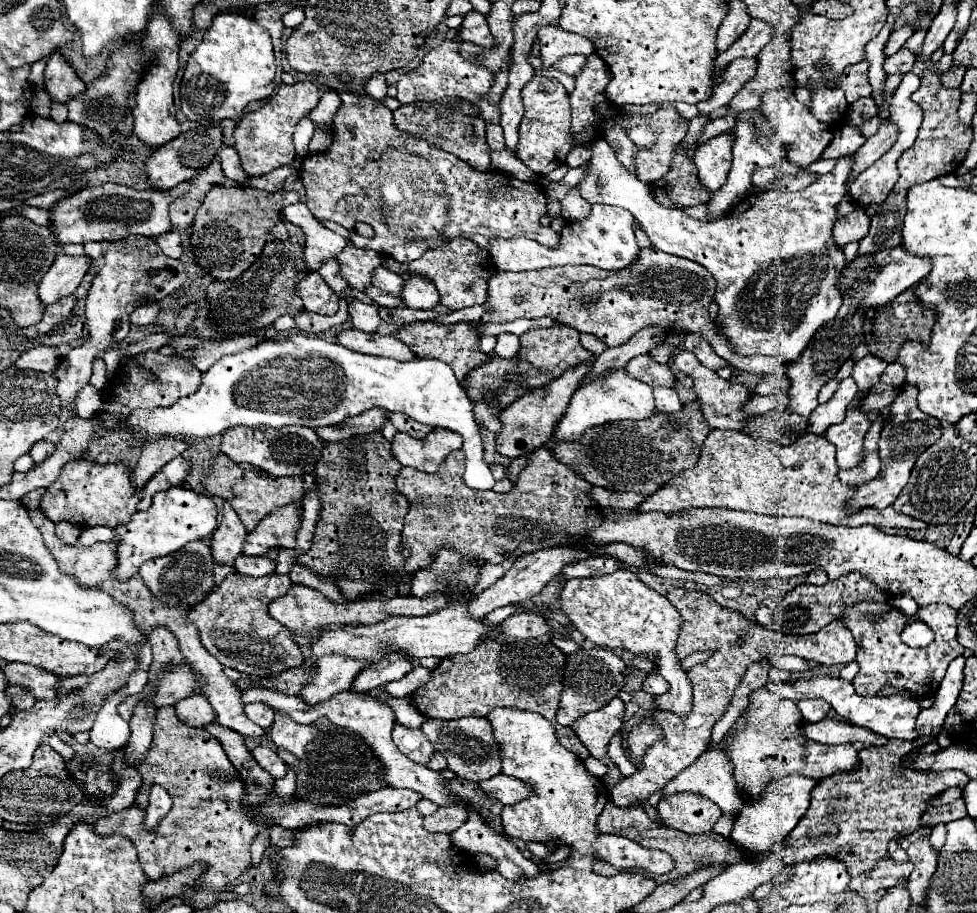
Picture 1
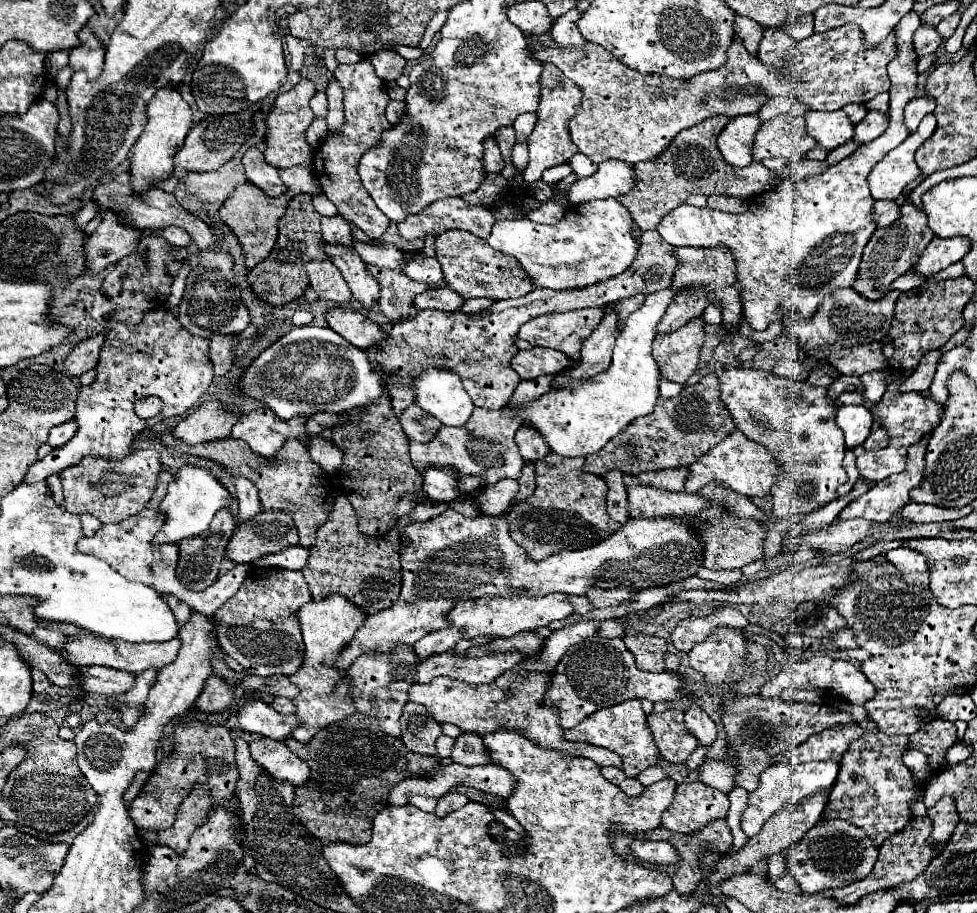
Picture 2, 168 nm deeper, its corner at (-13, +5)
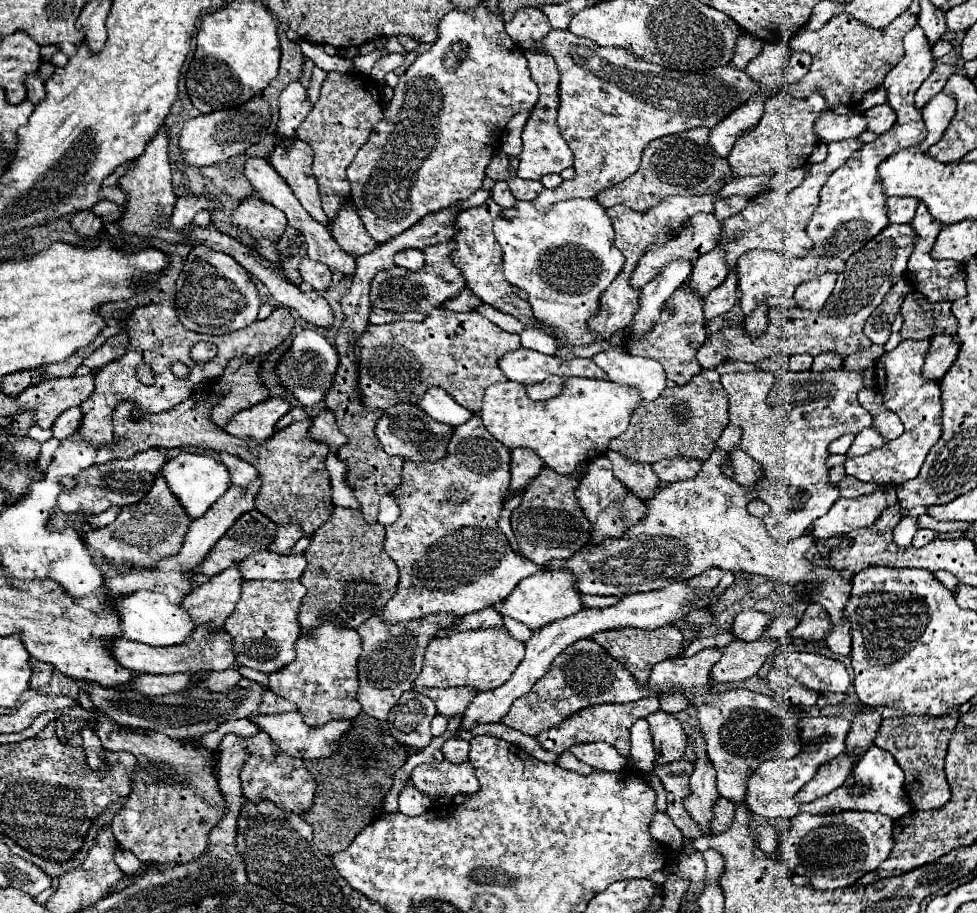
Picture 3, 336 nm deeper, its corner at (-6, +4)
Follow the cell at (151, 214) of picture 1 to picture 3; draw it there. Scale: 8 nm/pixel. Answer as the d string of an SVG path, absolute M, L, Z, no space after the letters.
M196 245L186 259L176 281L176 311L180 323L196 333L226 335L248 327L256 321L260 309L260 295L254 279L226 253Z

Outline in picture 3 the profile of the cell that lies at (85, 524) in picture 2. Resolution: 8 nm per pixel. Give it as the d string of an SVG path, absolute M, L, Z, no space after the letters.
M112 507L112 509L108 509L108 511L100 513L100 515L94 515L92 517L92 525L94 527L104 527L104 525L112 523L118 517L118 513L120 513L120 507Z

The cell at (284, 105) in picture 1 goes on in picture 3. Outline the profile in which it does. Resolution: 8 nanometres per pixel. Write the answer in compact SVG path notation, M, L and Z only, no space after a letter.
M294 81L290 83L278 97L280 101L280 121L278 121L278 137L284 141L294 139L296 129L312 111L312 103L308 101L306 89Z

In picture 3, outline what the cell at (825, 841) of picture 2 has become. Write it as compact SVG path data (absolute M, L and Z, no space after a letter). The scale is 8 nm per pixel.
M840 811L834 815L810 815L800 813L792 817L792 827L780 843L780 857L788 867L808 879L816 889L842 889L854 885L864 873L874 871L884 859L888 859L894 837L894 821L882 813L864 811Z

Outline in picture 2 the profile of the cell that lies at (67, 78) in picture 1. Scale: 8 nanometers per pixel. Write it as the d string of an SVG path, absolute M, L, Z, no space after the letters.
M87 26L79 32L79 40L81 46L69 50L69 68L73 72L85 72L87 78L97 80L101 76L103 56L105 56L101 42Z

